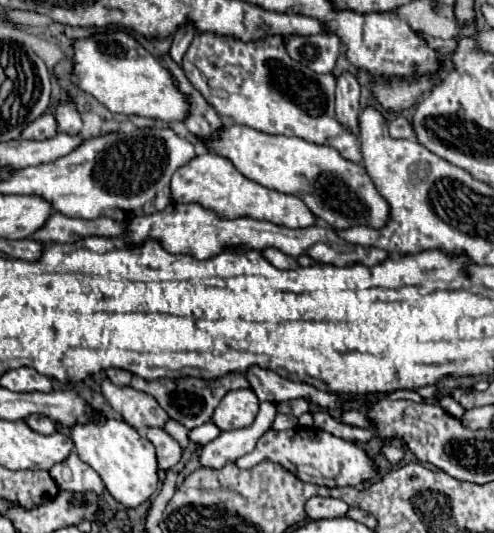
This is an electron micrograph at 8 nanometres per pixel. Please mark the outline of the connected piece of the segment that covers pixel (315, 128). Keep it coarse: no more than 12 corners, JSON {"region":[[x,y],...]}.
{"region":[[196,34],[182,60],[220,118],[360,162],[336,76],[282,36]]}

